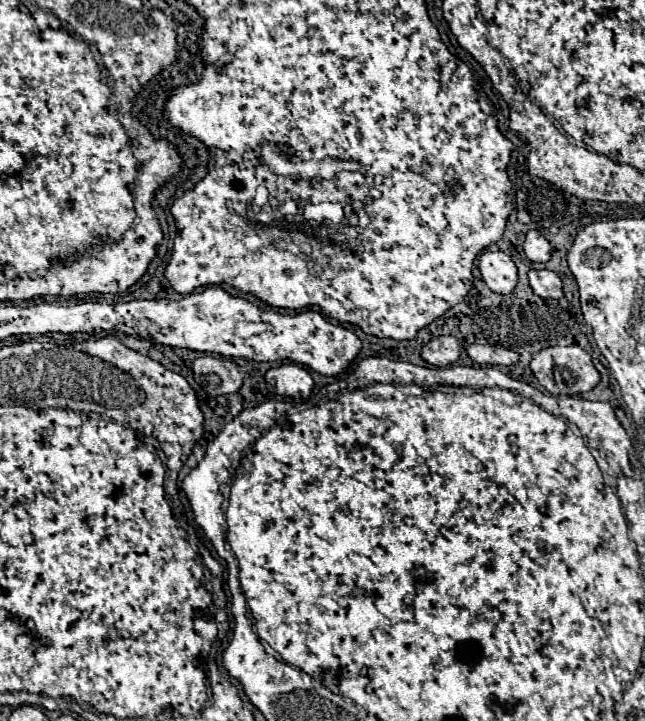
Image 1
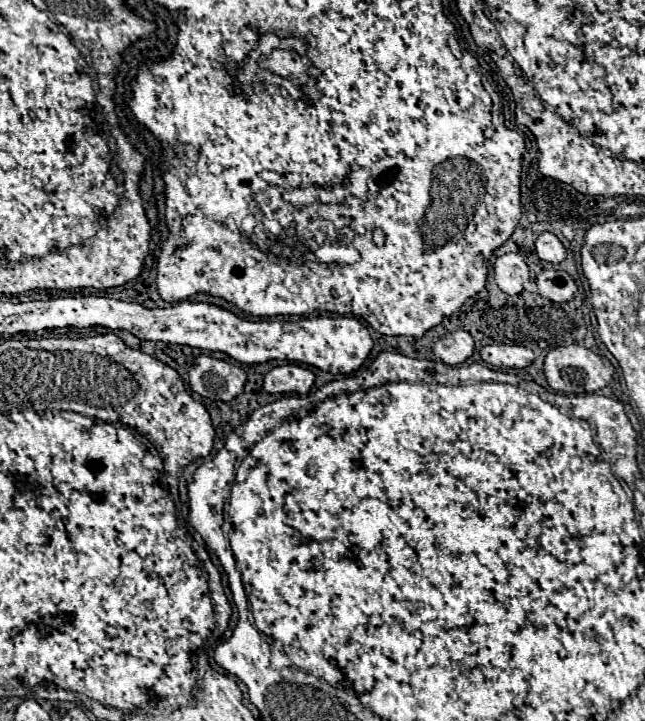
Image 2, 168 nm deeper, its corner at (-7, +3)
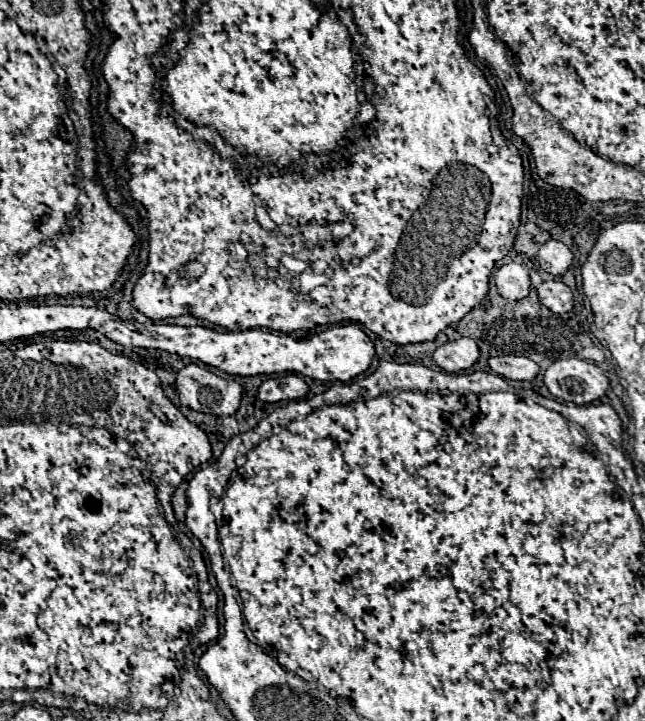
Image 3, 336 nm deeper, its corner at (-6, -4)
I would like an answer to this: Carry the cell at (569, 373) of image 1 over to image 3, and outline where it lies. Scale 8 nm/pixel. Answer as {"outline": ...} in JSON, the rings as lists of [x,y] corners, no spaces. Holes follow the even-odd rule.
{"outline":[[[576,357],[554,361],[544,373],[544,383],[554,397],[576,405],[592,403],[610,387],[608,377],[598,365]]]}

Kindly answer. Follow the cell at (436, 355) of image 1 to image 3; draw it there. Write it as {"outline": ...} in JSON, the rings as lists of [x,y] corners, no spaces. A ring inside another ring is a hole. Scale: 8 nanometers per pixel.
{"outline":[[[462,337],[462,339],[440,345],[432,357],[446,373],[456,373],[456,371],[470,369],[476,363],[478,355],[480,351],[478,351],[476,341]]]}

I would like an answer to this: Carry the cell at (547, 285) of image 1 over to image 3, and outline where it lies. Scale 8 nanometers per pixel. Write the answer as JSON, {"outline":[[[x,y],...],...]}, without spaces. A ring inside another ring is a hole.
{"outline":[[[548,279],[548,281],[544,281],[538,287],[538,297],[540,297],[540,303],[546,305],[556,315],[572,311],[572,303],[574,303],[572,291],[560,279]]]}

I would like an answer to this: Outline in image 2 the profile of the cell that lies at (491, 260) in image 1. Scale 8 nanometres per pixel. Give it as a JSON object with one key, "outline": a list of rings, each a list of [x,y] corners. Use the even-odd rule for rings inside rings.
{"outline":[[[505,254],[495,260],[495,282],[507,294],[521,294],[529,282],[529,266],[519,254]]]}

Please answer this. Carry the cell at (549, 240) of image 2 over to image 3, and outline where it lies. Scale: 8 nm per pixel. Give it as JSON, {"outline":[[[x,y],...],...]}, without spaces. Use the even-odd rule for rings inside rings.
{"outline":[[[546,241],[538,251],[538,263],[544,271],[552,275],[564,275],[572,263],[570,249],[560,241]]]}

